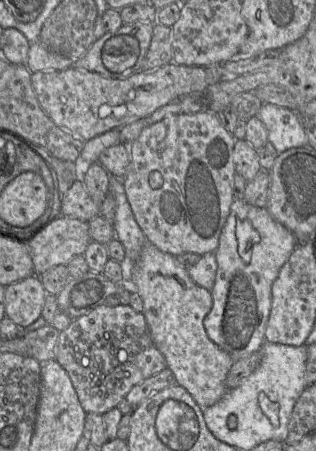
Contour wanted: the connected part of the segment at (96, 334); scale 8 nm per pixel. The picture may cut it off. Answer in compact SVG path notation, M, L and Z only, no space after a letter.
M121 304L116 307L101 305L87 315L72 320L66 329L60 331L55 347L55 360L68 373L87 414L104 415L117 407L135 385L167 368L164 356L153 343L144 315L129 305Z

